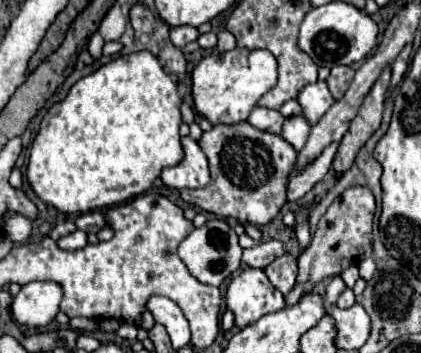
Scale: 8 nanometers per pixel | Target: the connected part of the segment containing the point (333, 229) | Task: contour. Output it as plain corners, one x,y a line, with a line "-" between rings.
350,187
328,207
324,217
312,235
310,245
300,253
300,277
292,293
286,295
288,305
296,305
302,295
310,293
324,277
340,275
350,265
358,265
362,259
372,255
372,221
374,221
376,201
368,187

